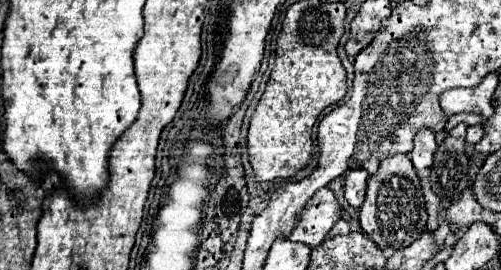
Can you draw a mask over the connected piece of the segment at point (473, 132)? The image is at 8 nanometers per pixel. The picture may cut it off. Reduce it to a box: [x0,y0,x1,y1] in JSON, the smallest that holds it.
[465,124,483,148]

